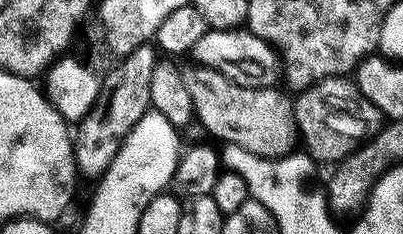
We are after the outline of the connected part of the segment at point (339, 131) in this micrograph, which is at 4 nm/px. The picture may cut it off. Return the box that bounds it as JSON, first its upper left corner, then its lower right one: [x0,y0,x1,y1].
[293,76,384,163]

